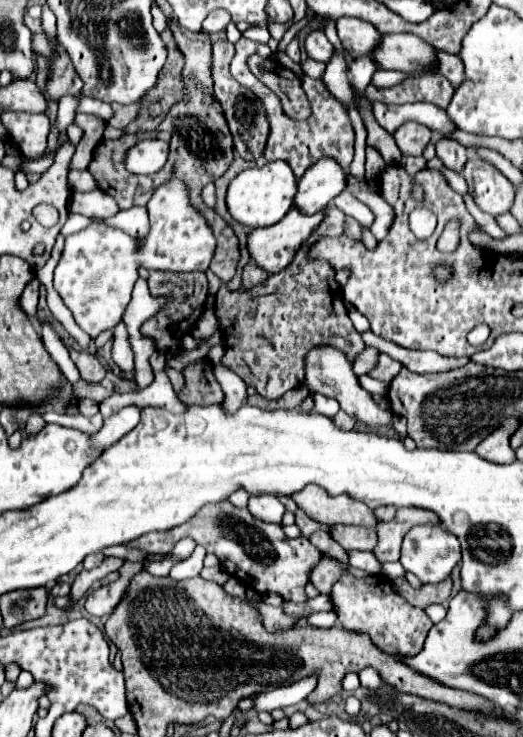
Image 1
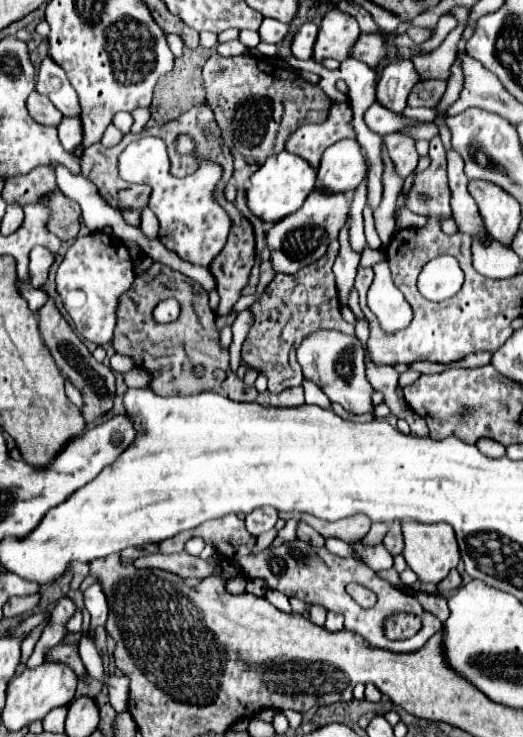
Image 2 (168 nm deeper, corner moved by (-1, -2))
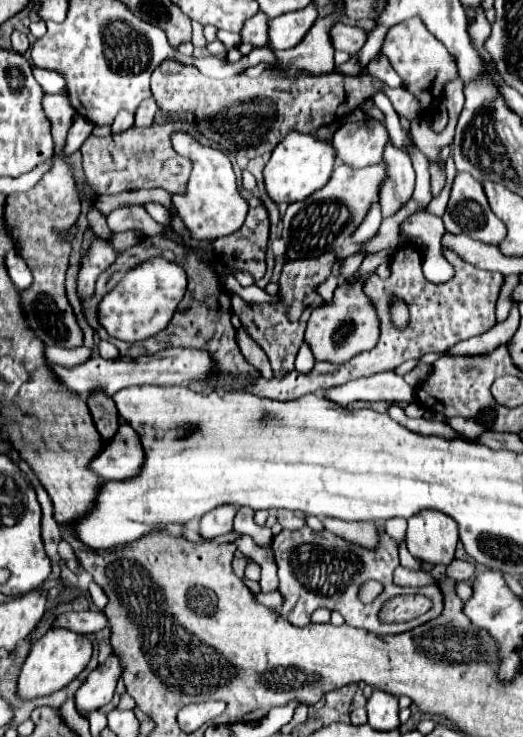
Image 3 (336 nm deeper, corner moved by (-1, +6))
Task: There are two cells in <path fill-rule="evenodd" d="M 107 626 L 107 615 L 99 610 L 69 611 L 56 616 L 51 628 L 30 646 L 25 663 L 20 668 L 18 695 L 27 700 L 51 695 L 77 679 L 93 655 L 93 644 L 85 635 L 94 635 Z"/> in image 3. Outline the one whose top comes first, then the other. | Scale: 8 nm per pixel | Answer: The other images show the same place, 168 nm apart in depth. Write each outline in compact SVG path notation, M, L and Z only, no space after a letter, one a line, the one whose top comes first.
M87 610L87 611L69 611L60 614L53 619L52 625L69 628L79 634L94 635L103 628L109 627L109 620L104 611Z
M51 625L51 628L30 646L18 677L18 695L31 700L53 694L78 678L92 659L93 644L85 634L69 628Z

